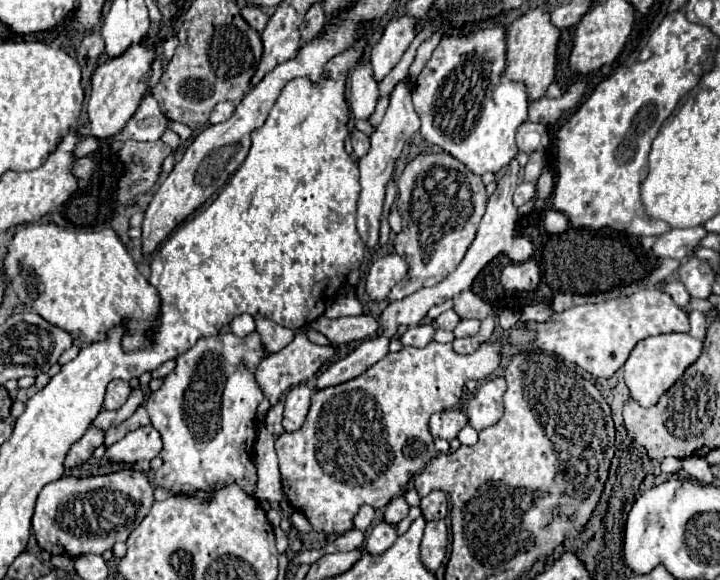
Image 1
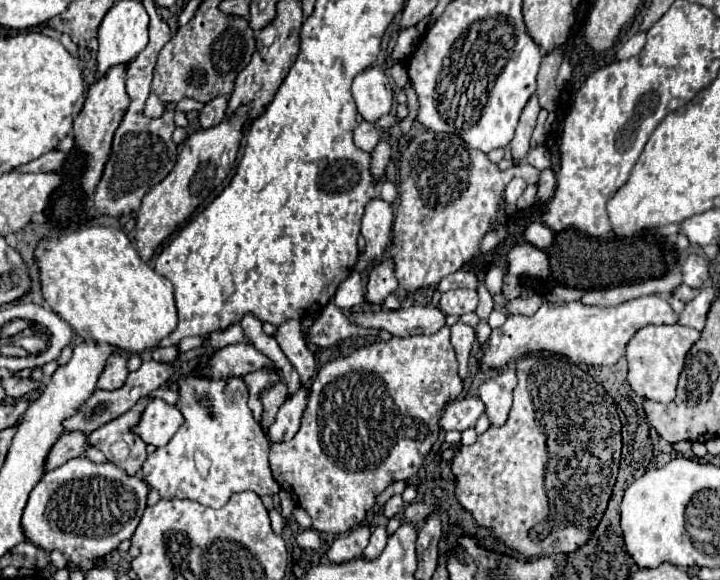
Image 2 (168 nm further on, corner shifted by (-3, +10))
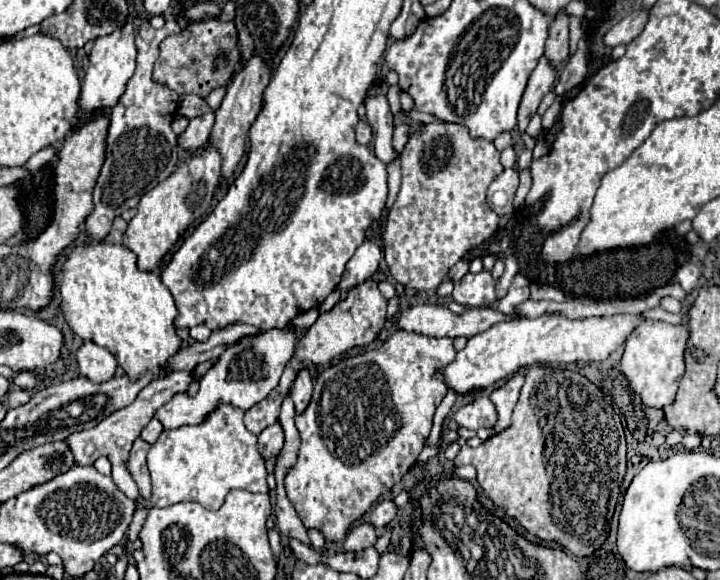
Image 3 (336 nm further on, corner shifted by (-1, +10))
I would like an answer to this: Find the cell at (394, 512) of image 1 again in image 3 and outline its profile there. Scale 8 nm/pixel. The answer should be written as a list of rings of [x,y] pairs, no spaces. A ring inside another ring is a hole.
[[[382,500],[374,506],[372,514],[370,514],[370,522],[376,528],[382,528],[386,524],[390,524],[398,514],[398,506],[394,504],[394,500]]]

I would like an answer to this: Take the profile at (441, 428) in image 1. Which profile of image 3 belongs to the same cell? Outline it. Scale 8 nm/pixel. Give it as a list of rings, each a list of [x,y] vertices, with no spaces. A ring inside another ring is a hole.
[[[478,396],[474,402],[458,408],[454,420],[458,426],[464,426],[468,430],[478,430],[480,426],[492,428],[496,422],[496,410],[488,396]]]

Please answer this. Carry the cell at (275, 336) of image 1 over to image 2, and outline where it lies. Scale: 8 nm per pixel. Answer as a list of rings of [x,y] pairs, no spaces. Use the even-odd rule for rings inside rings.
[[[288,320],[282,326],[278,326],[276,340],[282,352],[286,354],[286,358],[292,362],[292,366],[300,374],[300,384],[304,384],[306,390],[310,390],[312,378],[316,372],[316,362],[314,362],[314,354],[308,350],[308,344],[302,340],[300,322]]]

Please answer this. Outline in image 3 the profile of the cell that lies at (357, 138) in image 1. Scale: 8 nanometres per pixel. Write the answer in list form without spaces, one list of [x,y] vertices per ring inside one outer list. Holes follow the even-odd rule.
[[[360,120],[356,126],[356,140],[358,140],[358,144],[370,144],[372,142],[372,128],[364,120]]]

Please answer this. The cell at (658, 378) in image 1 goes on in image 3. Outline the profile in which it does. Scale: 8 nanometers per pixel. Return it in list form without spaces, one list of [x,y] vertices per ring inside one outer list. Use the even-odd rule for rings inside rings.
[[[644,320],[626,340],[622,356],[622,372],[630,382],[630,388],[642,398],[646,406],[664,408],[674,402],[680,378],[684,376],[684,350],[690,338],[686,326],[666,324],[662,320]]]

